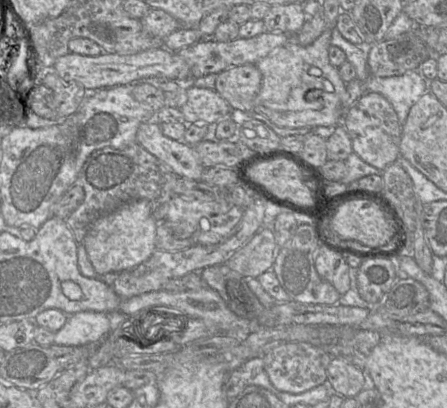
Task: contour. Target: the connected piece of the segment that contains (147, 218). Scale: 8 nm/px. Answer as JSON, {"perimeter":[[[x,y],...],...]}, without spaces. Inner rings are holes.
{"perimeter":[[[147,199],[135,200],[120,206],[116,210],[97,218],[89,227],[83,239],[88,258],[98,274],[120,273],[143,263],[155,251],[155,236],[158,222],[151,212],[151,203]]]}

